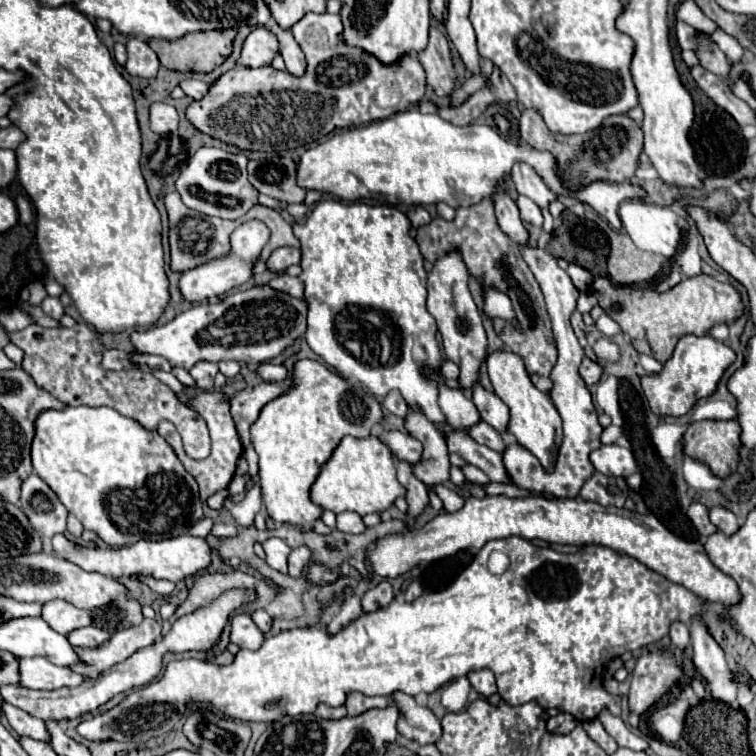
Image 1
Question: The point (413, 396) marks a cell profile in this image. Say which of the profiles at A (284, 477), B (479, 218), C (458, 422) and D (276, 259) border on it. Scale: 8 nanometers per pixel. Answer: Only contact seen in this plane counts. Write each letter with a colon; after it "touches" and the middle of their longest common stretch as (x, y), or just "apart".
A: touches (355, 379)
B: touches (419, 248)
C: touches (442, 412)
D: touches (300, 255)

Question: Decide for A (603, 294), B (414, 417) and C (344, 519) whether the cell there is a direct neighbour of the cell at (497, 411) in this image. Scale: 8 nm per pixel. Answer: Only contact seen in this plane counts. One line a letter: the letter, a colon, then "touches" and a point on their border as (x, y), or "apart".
A: apart
B: apart
C: apart

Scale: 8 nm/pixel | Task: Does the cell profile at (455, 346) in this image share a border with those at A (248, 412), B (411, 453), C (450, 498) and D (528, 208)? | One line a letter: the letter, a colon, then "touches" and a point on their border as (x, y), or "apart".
A: apart
B: apart
C: apart
D: apart

